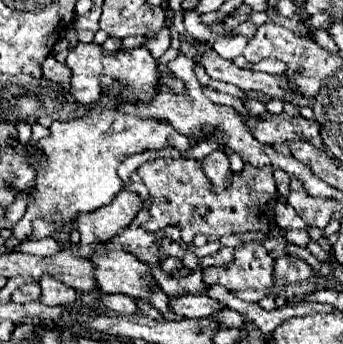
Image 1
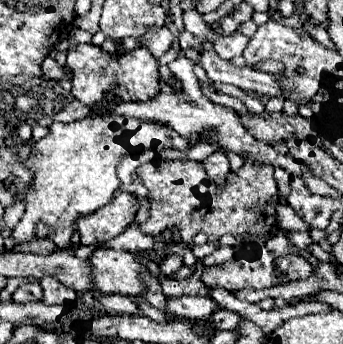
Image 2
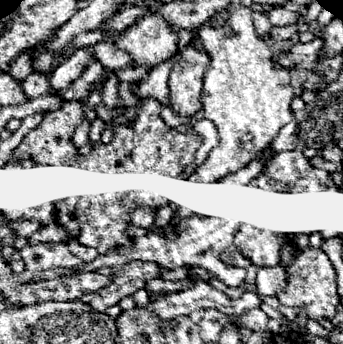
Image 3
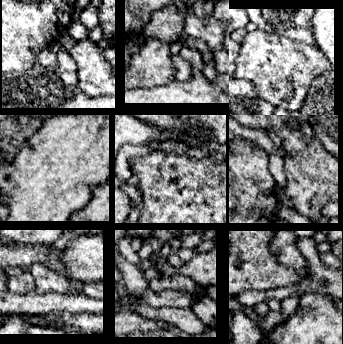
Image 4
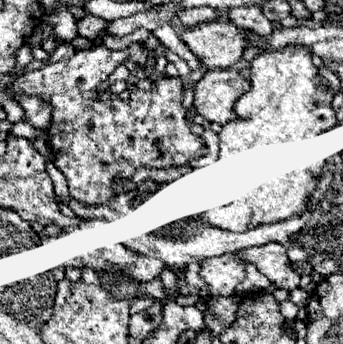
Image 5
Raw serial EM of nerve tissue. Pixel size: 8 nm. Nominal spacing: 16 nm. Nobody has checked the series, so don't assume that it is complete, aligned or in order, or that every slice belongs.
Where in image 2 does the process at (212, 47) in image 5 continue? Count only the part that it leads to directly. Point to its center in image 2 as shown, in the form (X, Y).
(114, 272)

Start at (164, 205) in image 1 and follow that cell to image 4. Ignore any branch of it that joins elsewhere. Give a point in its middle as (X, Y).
(237, 196)

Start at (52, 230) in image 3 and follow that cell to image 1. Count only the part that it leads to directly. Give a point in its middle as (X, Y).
(286, 216)

